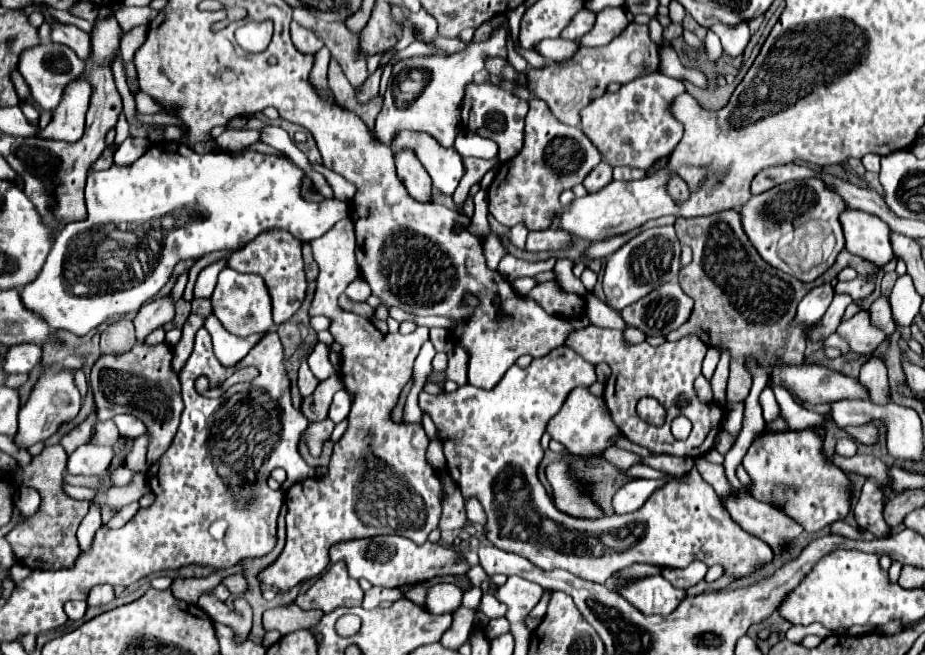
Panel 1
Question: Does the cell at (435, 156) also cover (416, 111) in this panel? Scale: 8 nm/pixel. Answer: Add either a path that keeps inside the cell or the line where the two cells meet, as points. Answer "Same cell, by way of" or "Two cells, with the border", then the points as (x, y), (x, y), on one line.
Two cells, with the border (390, 147), (393, 144), (394, 138), (401, 131), (428, 133), (442, 146), (454, 147)

